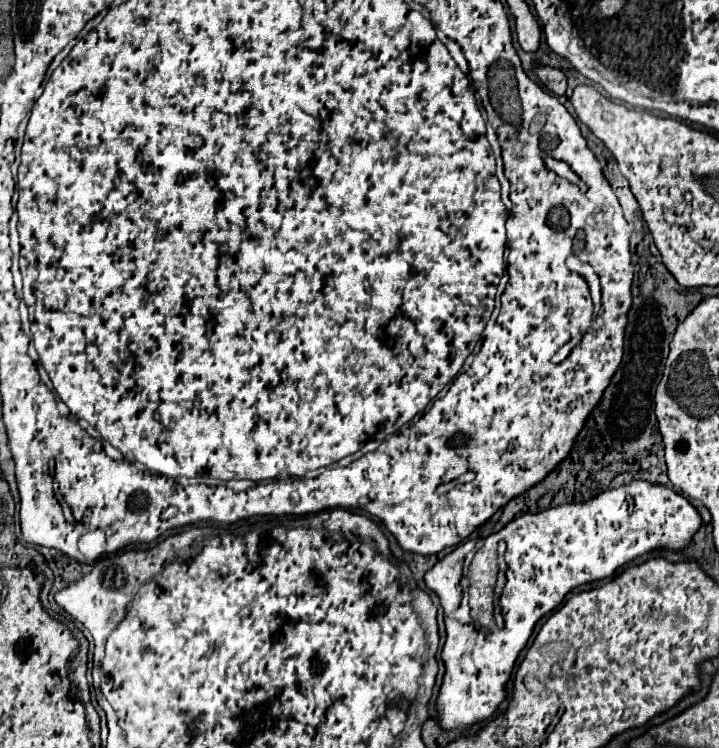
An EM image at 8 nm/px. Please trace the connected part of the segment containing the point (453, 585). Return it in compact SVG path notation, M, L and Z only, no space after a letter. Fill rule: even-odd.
M632 480L626 486L606 490L582 504L562 504L546 512L524 514L512 520L502 528L504 540L508 542L506 590L500 596L504 616L502 630L494 630L498 628L494 608L492 618L472 618L472 626L448 618L448 614L460 606L462 588L458 586L464 556L470 550L468 544L456 546L424 576L426 586L438 594L446 612L446 644L442 648L446 672L436 698L438 726L442 730L470 728L494 716L498 706L506 700L506 684L512 676L514 662L524 650L536 622L552 612L570 590L602 578L612 578L618 568L648 552L682 552L690 546L700 526L702 516L684 496L644 480ZM630 500L634 502L632 508Z

